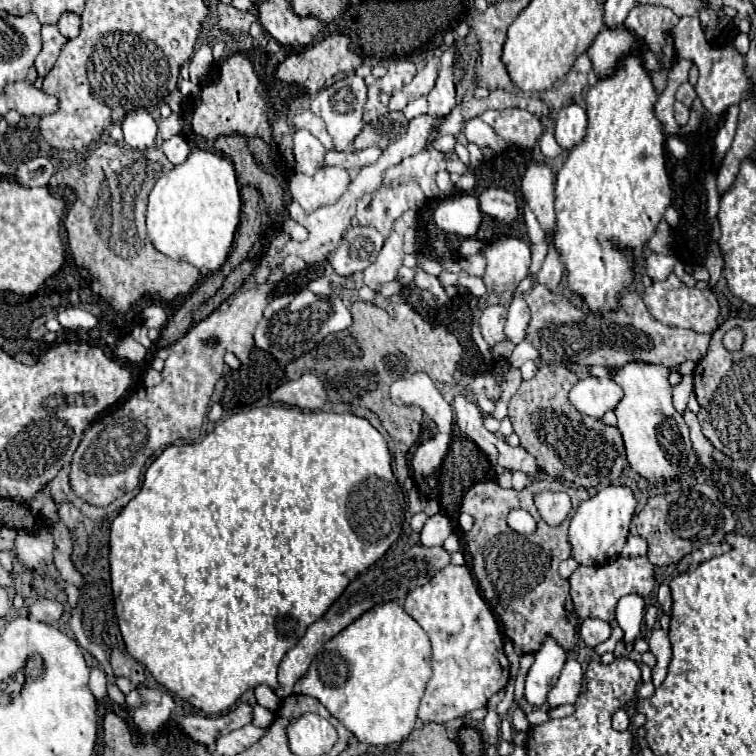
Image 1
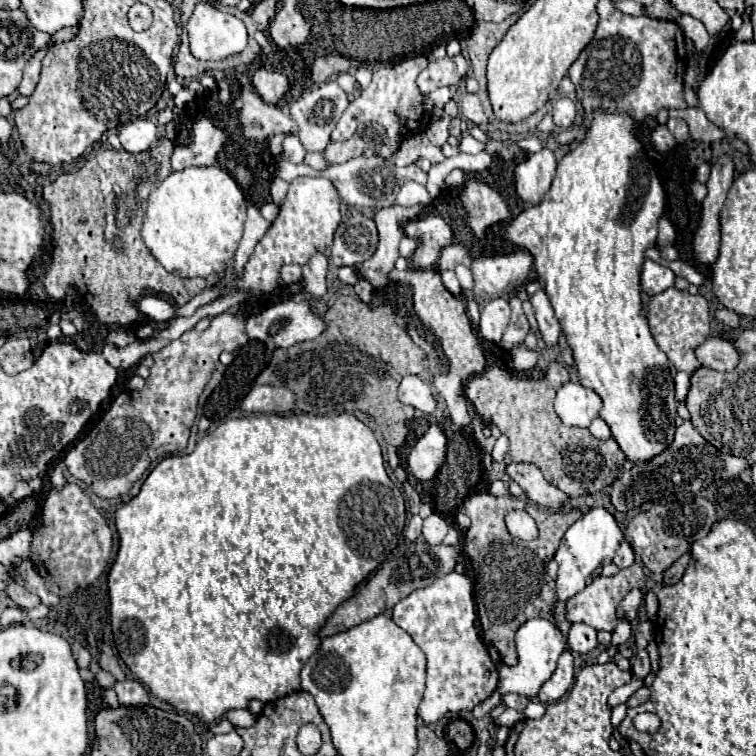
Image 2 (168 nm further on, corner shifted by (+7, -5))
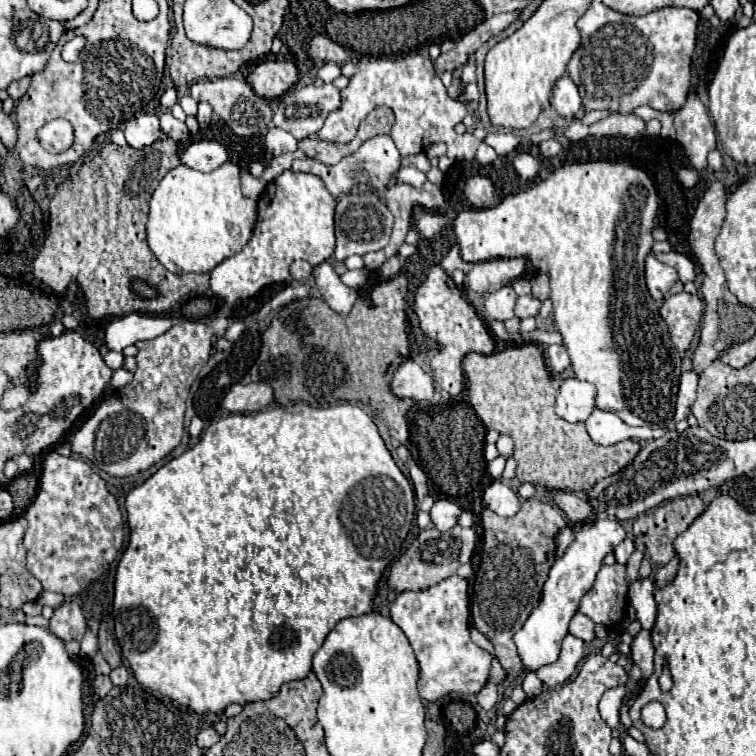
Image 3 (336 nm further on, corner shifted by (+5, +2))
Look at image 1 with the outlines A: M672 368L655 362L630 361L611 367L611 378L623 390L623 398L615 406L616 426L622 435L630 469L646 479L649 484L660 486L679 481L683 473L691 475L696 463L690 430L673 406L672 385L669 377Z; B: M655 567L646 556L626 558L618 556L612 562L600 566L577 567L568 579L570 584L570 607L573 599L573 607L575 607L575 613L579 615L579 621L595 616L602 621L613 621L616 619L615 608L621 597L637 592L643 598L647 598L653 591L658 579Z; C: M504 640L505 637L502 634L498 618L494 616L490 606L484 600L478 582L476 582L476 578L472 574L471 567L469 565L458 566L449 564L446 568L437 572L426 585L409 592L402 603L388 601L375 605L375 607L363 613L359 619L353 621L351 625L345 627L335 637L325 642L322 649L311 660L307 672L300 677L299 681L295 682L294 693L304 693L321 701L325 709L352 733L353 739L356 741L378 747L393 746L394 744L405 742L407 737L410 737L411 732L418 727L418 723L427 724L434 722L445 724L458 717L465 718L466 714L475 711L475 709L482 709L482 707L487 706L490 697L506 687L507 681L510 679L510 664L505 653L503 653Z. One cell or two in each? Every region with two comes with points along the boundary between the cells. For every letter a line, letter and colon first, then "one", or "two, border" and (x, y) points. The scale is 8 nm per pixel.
A: one
B: one
C: two, border (401, 603), (402, 608), (427, 635), (431, 645), (431, 675), (419, 701), (419, 722)

